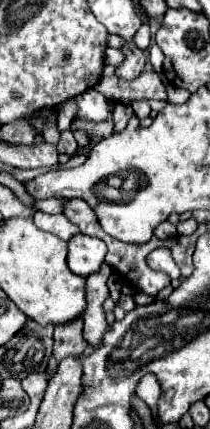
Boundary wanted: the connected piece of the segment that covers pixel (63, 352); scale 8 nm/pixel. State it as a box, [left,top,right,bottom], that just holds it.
[53,319,89,361]

